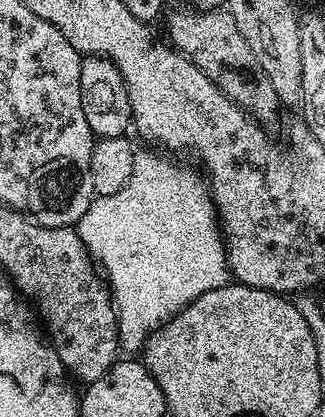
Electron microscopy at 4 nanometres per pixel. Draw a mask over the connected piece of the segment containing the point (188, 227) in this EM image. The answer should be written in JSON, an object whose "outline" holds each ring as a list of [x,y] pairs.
{"outline":[[[138,152],[133,158],[131,179],[127,179],[127,183],[123,187],[119,187],[119,191],[115,191],[115,195],[103,195],[102,197],[94,196],[92,203],[87,207],[87,211],[76,223],[75,228],[77,234],[83,239],[83,243],[89,249],[90,254],[99,262],[100,268],[107,278],[108,284],[111,286],[113,300],[117,307],[117,339],[120,348],[124,350],[124,352],[125,349],[129,352],[126,354],[136,354],[133,352],[135,352],[136,349],[138,352],[138,350],[144,346],[145,342],[149,340],[149,334],[152,333],[154,329],[168,321],[174,313],[181,312],[185,306],[191,304],[199,295],[230,284],[231,274],[229,272],[229,265],[226,261],[225,243],[222,240],[222,232],[219,228],[217,211],[214,208],[213,200],[210,197],[210,189],[206,178],[202,176],[197,169],[196,171],[188,169],[185,165],[176,165],[175,162],[168,161],[167,158],[160,157],[157,153]]]}

